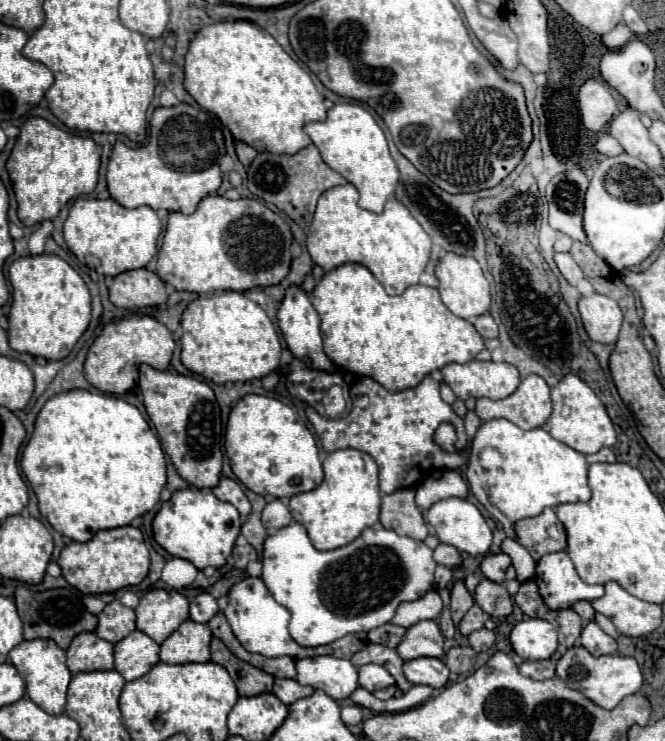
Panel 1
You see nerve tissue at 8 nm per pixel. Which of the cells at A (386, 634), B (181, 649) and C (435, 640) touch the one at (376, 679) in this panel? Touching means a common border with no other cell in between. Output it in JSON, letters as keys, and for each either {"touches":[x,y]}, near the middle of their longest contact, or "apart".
{"A":"apart","B":"apart","C":"apart"}

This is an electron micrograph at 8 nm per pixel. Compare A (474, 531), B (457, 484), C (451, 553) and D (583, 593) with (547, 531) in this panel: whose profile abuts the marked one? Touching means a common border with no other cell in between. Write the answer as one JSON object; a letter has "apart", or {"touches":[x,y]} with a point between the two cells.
{"A":"apart","B":"apart","C":"apart","D":{"touches":[550,553]}}

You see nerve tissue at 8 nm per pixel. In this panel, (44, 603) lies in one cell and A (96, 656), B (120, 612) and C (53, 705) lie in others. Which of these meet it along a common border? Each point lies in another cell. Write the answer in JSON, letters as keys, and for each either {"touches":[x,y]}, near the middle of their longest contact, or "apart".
{"A":{"touches":[77,636]},"B":{"touches":[97,622]},"C":{"touches":[49,639]}}

